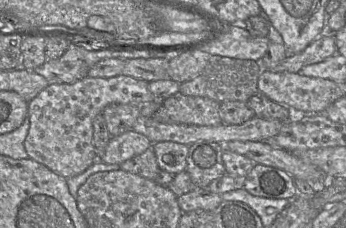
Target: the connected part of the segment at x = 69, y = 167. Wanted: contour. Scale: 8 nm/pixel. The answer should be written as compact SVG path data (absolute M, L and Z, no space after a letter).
M85 77L73 83L48 84L27 102L29 129L24 141L28 158L68 179L84 172L97 160L93 144L93 119L110 104L154 101L148 82L135 77Z

